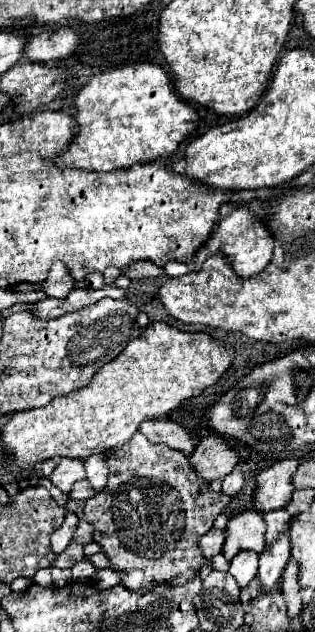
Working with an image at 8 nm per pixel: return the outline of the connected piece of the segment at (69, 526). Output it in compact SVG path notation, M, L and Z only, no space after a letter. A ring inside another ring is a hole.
M68 512L64 518L64 524L50 536L50 548L54 554L62 554L66 550L66 546L72 540L72 534L76 530L76 524L78 524L78 516Z

